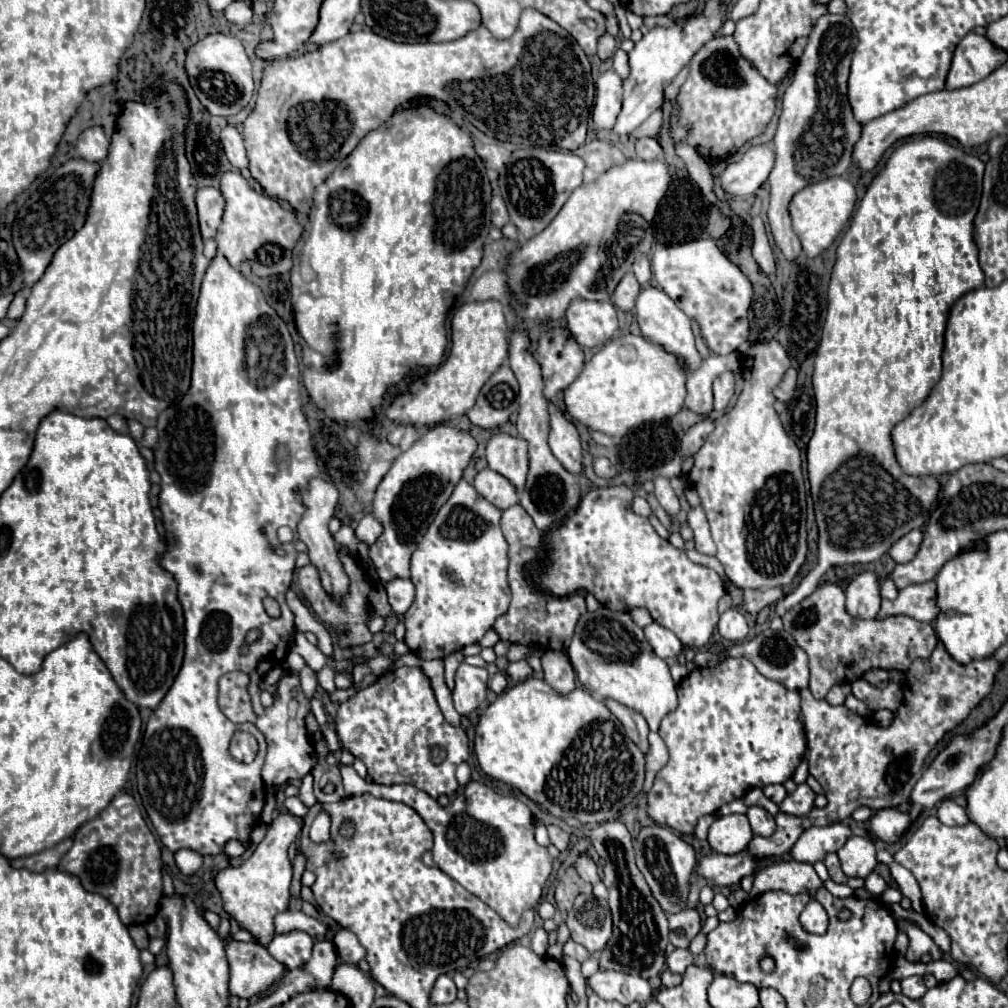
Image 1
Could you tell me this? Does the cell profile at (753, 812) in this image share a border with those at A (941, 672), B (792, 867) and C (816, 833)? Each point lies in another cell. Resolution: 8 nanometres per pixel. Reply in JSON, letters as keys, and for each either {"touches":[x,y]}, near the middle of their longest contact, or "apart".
{"A":{"touches":[769,834]},"B":"apart","C":"apart"}

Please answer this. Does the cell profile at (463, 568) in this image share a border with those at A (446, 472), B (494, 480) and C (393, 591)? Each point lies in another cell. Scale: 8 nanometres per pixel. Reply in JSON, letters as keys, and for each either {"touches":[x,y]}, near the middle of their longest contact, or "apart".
{"A":{"touches":[430,524]},"B":{"touches":[484,497]},"C":{"touches":[414,596]}}

